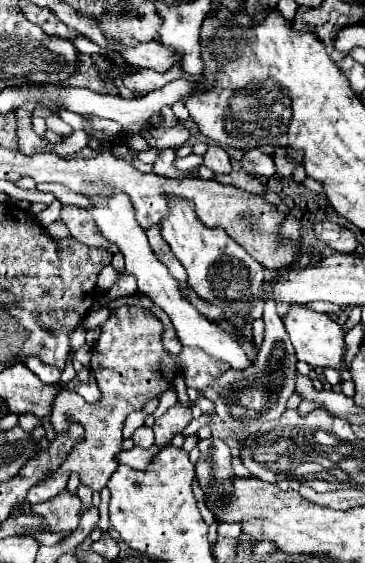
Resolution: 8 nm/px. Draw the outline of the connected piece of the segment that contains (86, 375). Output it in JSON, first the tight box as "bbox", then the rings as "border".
{"bbox":[65,368,101,404],"border":[[[83,368],[73,382],[69,382],[65,386],[67,390],[75,390],[77,394],[81,394],[85,398],[85,402],[89,404],[97,404],[101,400],[101,390],[97,386],[97,382],[93,380],[93,372],[89,368]]]}

